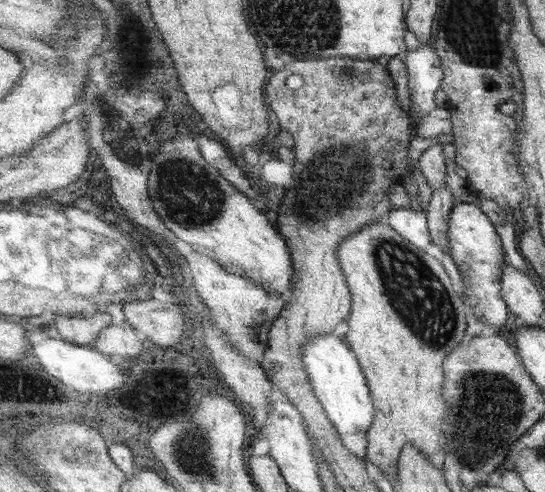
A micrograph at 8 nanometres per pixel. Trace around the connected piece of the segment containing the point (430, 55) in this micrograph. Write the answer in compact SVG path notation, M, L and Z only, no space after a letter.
M421 43L416 51L404 55L410 79L409 87L414 111L430 115L438 110L435 93L442 89L444 69L434 45Z

